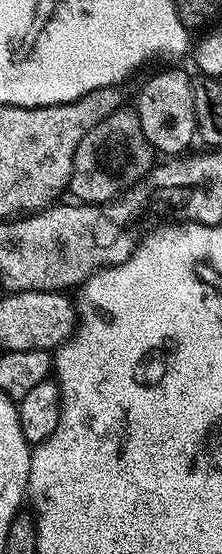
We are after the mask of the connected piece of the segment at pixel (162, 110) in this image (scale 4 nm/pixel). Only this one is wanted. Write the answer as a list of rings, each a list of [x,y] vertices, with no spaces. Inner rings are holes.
[[[165,69],[162,73],[157,73],[141,90],[137,93],[137,102],[135,108],[139,115],[139,127],[143,127],[143,135],[152,143],[154,150],[158,154],[169,153],[165,155],[181,155],[186,152],[185,149],[197,137],[197,120],[195,119],[195,99],[191,99],[191,87],[193,86],[193,77],[185,74],[181,69]]]

